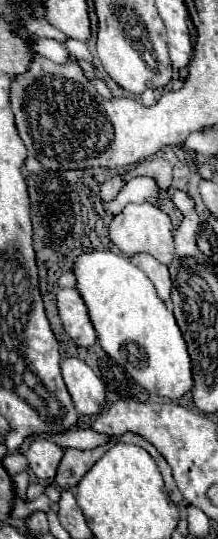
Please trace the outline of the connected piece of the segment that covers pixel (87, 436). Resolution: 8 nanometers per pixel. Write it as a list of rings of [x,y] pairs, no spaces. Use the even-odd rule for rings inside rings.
[[[87,428],[87,430],[67,430],[63,434],[55,434],[55,436],[49,436],[49,434],[43,434],[43,438],[49,438],[49,440],[55,440],[59,446],[63,448],[79,448],[79,450],[89,450],[89,448],[97,448],[97,446],[103,446],[107,442],[111,442],[115,436],[109,436],[109,434],[101,434],[93,428]]]

